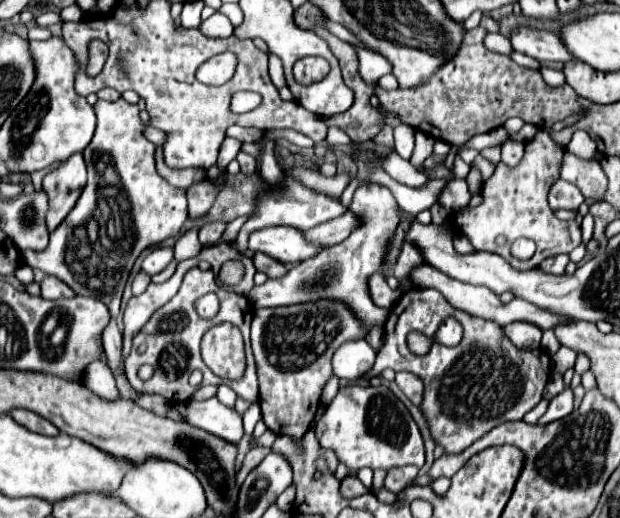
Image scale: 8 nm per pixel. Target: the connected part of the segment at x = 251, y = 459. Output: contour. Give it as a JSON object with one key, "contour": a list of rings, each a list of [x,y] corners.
{"contour":[[[255,447],[255,449],[251,449],[251,451],[245,455],[243,465],[241,465],[236,476],[236,483],[238,486],[243,484],[249,471],[251,471],[253,467],[257,467],[257,463],[259,463],[259,461],[263,461],[263,457],[265,457],[267,453],[269,453],[269,449],[267,449],[267,447]]]}

